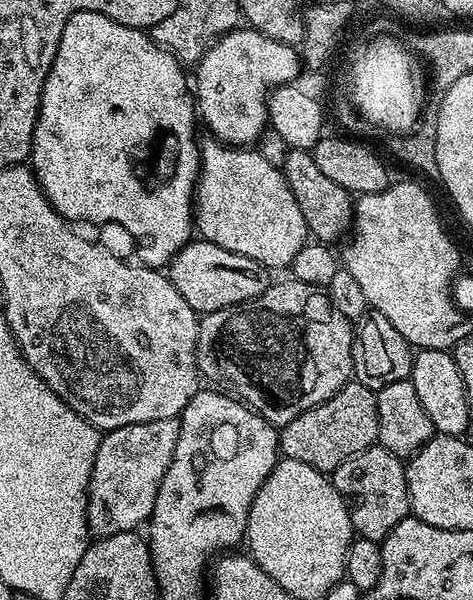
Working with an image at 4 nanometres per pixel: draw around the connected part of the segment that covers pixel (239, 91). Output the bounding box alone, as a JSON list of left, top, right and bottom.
[195,27,302,147]

